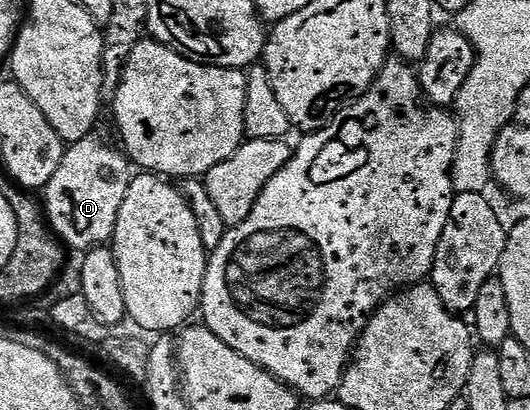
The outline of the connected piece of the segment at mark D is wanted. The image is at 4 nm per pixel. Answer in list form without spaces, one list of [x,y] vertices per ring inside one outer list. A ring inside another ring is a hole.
[[[97,138],[68,144],[63,161],[59,161],[59,169],[55,169],[55,177],[51,177],[49,184],[43,188],[43,210],[50,228],[66,248],[77,253],[112,240],[119,209],[131,182],[131,163],[124,150],[108,147]]]

